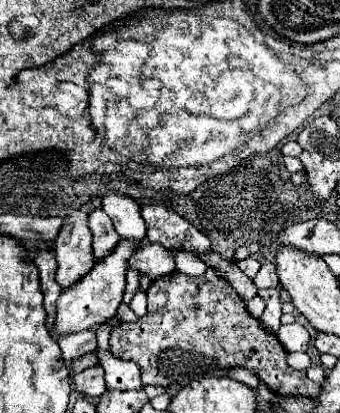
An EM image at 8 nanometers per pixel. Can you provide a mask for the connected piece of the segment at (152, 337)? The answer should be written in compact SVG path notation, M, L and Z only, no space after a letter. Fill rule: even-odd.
M206 269L200 277L182 275L178 271L154 279L148 287L148 313L146 317L134 321L134 323L122 323L118 325L110 335L112 353L120 359L132 359L140 365L142 371L142 383L144 385L162 385L168 387L172 383L188 385L190 381L204 377L204 375L228 375L234 367L248 367L258 373L258 377L276 393L276 395L302 395L312 397L316 391L320 391L318 383L310 381L306 377L306 371L296 371L286 363L288 351L278 341L274 333L270 333L258 319L254 319L244 299L236 295L232 285L226 279L220 279L216 271Z

